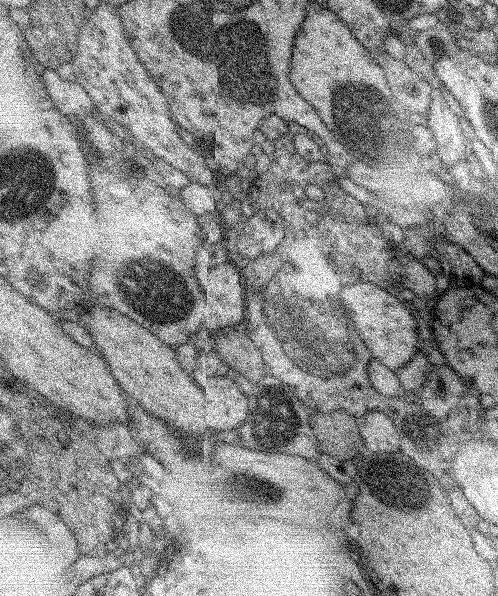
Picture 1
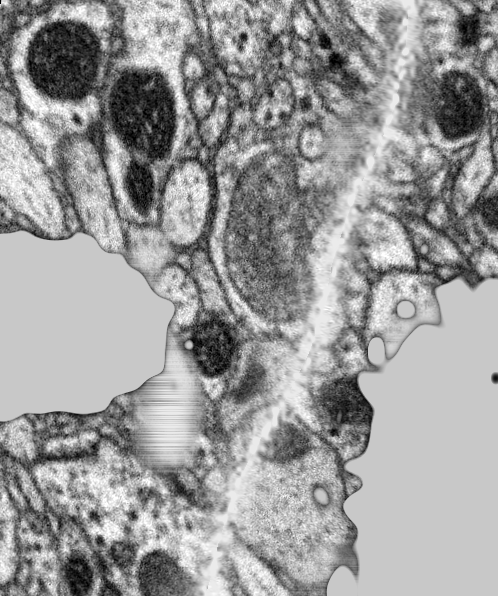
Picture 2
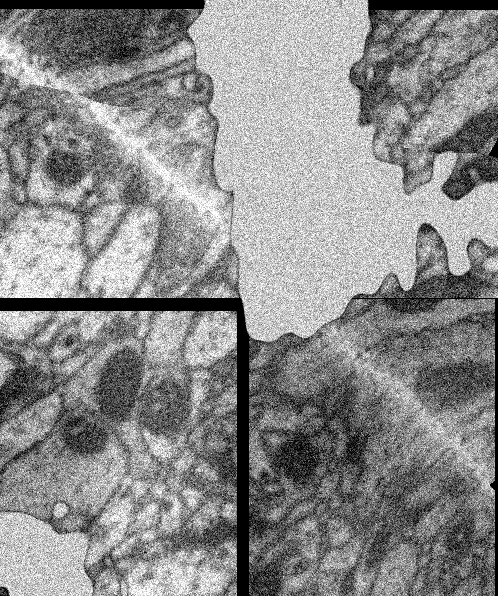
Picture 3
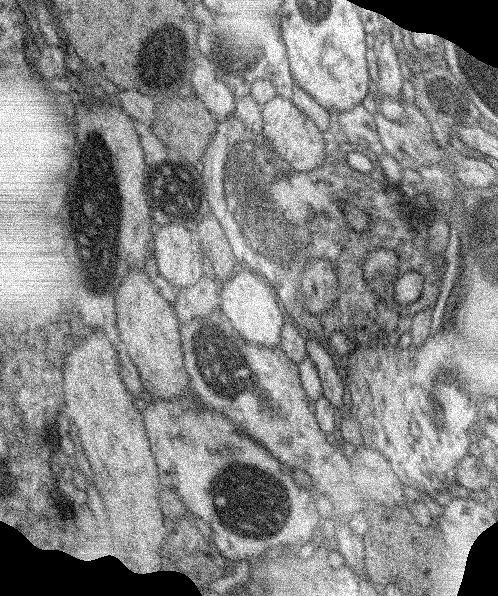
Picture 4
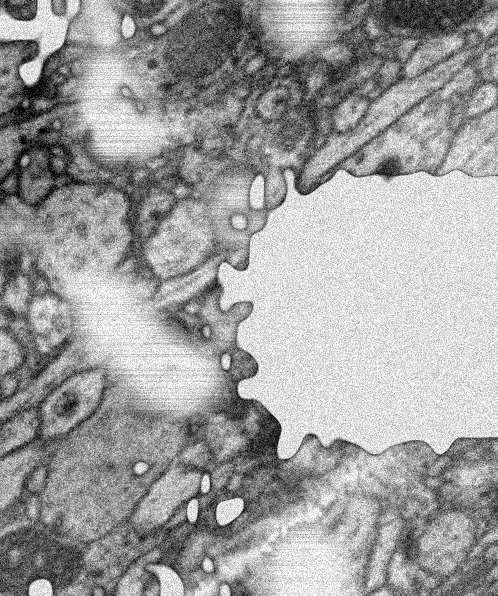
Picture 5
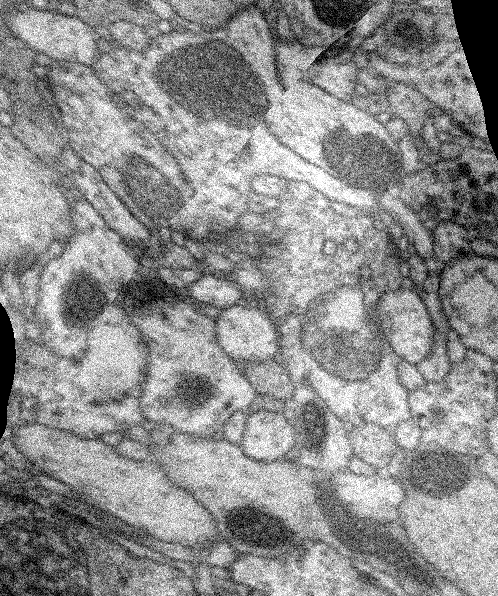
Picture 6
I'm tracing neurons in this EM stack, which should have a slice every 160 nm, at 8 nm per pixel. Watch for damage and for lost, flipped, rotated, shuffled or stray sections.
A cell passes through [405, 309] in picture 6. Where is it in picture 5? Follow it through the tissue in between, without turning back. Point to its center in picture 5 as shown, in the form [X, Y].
[187, 237]

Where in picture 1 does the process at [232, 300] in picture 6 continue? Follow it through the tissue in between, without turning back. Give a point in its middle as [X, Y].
[199, 201]

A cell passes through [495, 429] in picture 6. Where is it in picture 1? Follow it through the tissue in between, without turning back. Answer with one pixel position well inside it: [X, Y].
[494, 489]

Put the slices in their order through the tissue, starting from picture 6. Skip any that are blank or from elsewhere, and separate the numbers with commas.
6, 1, 4, 2, 3, 5

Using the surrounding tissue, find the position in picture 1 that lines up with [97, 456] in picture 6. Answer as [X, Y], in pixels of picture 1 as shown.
[43, 327]

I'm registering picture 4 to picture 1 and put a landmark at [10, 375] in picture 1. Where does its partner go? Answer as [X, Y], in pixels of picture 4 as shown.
[59, 413]

